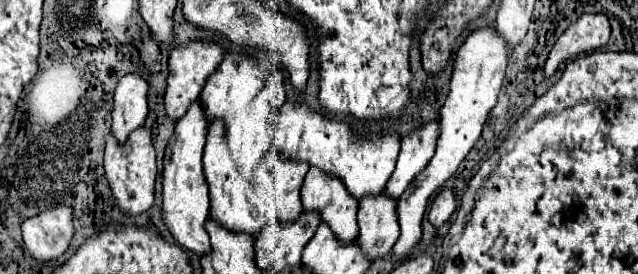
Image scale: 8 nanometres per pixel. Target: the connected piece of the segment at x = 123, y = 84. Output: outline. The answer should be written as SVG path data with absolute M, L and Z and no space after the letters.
M138 73L124 75L114 91L114 109L112 109L112 133L118 141L126 141L132 129L144 125L148 113L148 83Z

